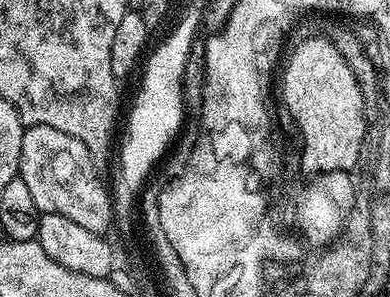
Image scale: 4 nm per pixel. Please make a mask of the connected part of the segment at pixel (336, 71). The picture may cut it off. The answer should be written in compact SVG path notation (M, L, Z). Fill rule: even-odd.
M305 39L289 55L289 64L285 67L285 76L279 83L279 95L285 98L285 107L291 118L297 122L299 138L307 143L305 167L307 173L329 174L349 173L363 155L361 140L361 104L366 92L355 81L355 73L347 65L345 58L328 39Z

